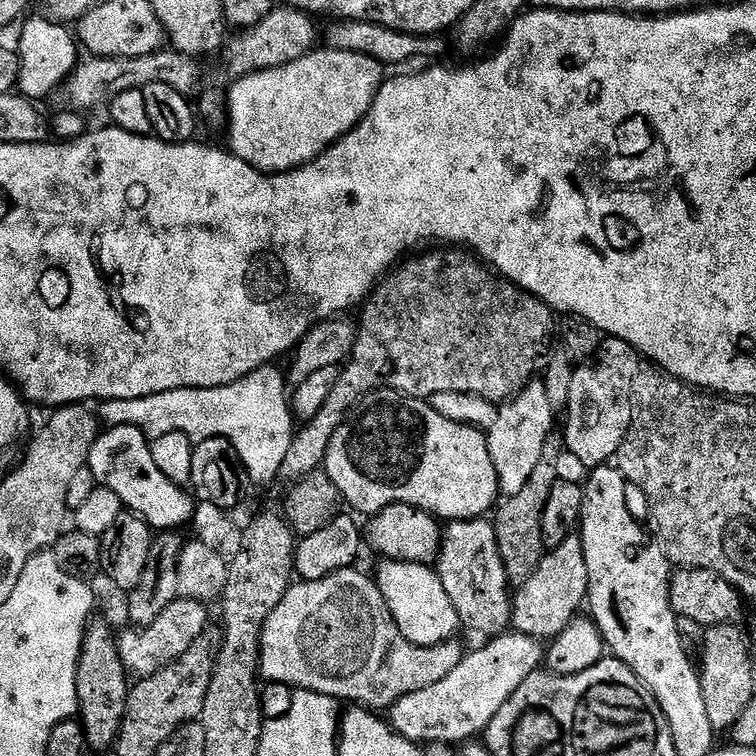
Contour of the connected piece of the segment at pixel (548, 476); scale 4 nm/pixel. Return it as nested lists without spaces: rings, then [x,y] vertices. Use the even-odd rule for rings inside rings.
[[[550,438],[546,442],[538,466],[534,466],[534,474],[530,474],[530,479],[526,481],[526,486],[522,486],[518,494],[507,497],[494,512],[498,554],[502,558],[509,581],[516,586],[525,584],[530,574],[538,570],[540,560],[546,551],[542,542],[542,510],[546,510],[550,490],[554,490],[558,479],[556,467],[560,464],[560,448],[562,452],[561,441]]]

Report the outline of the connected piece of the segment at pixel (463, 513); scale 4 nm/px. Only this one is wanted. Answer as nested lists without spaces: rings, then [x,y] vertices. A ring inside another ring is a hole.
[[[391,390],[385,391],[383,394],[369,395],[359,405],[355,415],[345,419],[342,427],[334,434],[334,438],[330,438],[322,468],[334,482],[334,486],[338,486],[343,503],[347,507],[349,504],[350,507],[357,508],[357,510],[352,509],[357,513],[368,512],[367,514],[375,514],[381,512],[383,508],[389,508],[391,504],[409,504],[415,508],[422,509],[424,512],[429,512],[431,516],[437,517],[444,522],[451,522],[453,520],[478,520],[487,517],[497,507],[498,501],[502,496],[500,483],[497,480],[494,464],[490,458],[488,438],[485,433],[481,432],[478,428],[471,428],[458,422],[450,422],[450,418],[442,418],[442,414],[434,414],[434,410],[428,405],[427,400],[398,398],[397,393]]]

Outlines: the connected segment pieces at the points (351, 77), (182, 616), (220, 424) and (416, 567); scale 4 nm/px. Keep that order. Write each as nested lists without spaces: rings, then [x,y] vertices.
[[[327,47],[326,52],[321,50],[313,50],[308,55],[298,58],[289,64],[283,64],[277,68],[270,70],[262,70],[261,72],[251,72],[249,76],[239,77],[235,81],[236,84],[232,89],[227,89],[226,103],[228,105],[228,122],[226,125],[226,133],[228,132],[228,140],[230,151],[233,156],[242,158],[248,163],[251,168],[256,168],[260,172],[267,172],[269,174],[279,174],[282,172],[291,172],[294,168],[300,168],[303,164],[308,164],[311,160],[315,160],[317,156],[321,156],[325,150],[331,148],[336,141],[347,134],[350,130],[354,130],[354,126],[358,126],[358,122],[362,122],[362,118],[370,110],[370,106],[374,102],[374,98],[378,94],[381,84],[386,79],[385,65],[381,64],[372,56],[367,56],[364,53],[342,52],[332,47]]]
[[[177,598],[170,606],[166,606],[166,610],[162,610],[162,614],[158,614],[158,618],[154,618],[150,627],[128,630],[132,632],[121,631],[118,643],[125,669],[133,677],[143,678],[182,658],[182,654],[186,654],[186,650],[190,650],[190,646],[194,646],[197,638],[209,627],[208,612],[204,608],[207,607],[199,600]]]
[[[276,366],[259,368],[246,378],[221,388],[179,388],[153,396],[130,398],[129,400],[105,400],[99,405],[98,416],[108,428],[118,426],[134,426],[140,429],[149,441],[162,438],[162,434],[181,432],[193,442],[209,440],[210,438],[226,438],[238,450],[238,458],[248,471],[248,479],[253,485],[268,484],[280,475],[280,467],[290,451],[290,442],[294,435],[294,417],[290,403],[290,388],[286,383],[283,371],[279,372]]]
[[[381,559],[378,563],[374,579],[399,633],[412,645],[423,648],[449,643],[462,625],[460,615],[454,610],[454,604],[450,602],[450,596],[435,569],[431,565],[397,560]]]

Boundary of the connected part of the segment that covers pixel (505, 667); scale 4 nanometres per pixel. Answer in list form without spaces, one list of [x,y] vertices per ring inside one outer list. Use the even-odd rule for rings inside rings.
[[[517,631],[491,637],[485,644],[488,644],[485,648],[476,648],[473,652],[471,649],[465,654],[442,682],[434,682],[434,686],[426,686],[426,690],[414,690],[414,694],[398,698],[386,712],[386,719],[394,731],[419,745],[431,742],[460,746],[479,737],[490,726],[494,714],[506,706],[514,690],[543,665],[546,651],[541,641]]]

